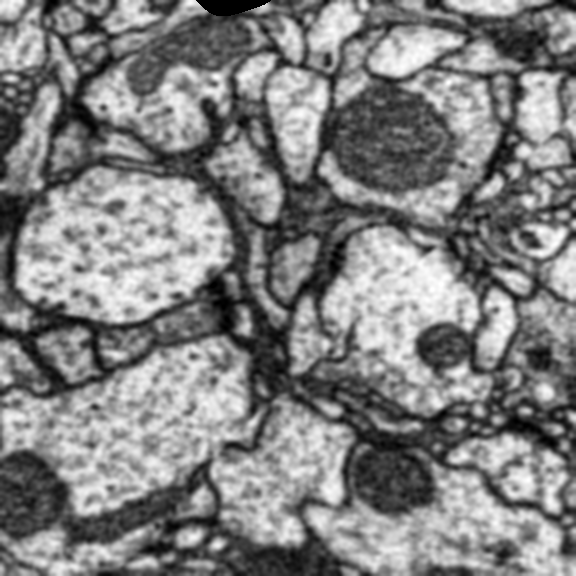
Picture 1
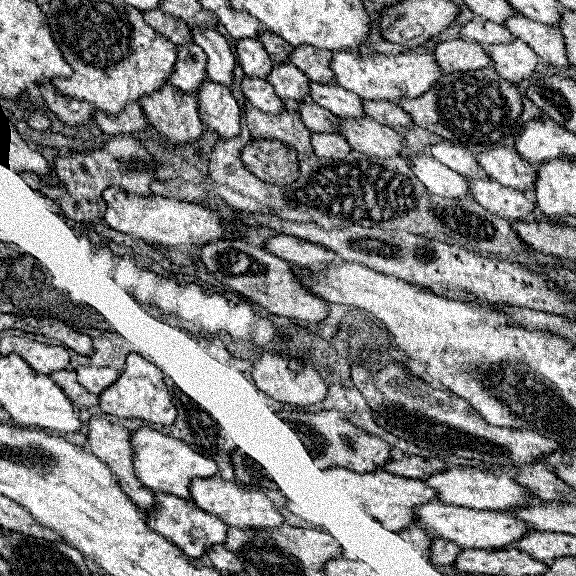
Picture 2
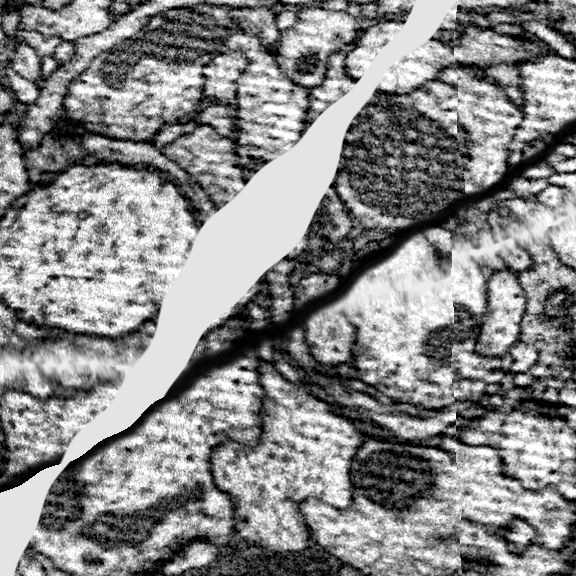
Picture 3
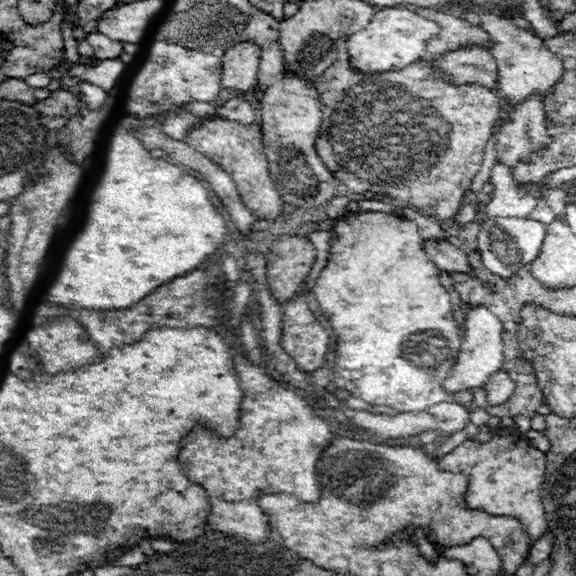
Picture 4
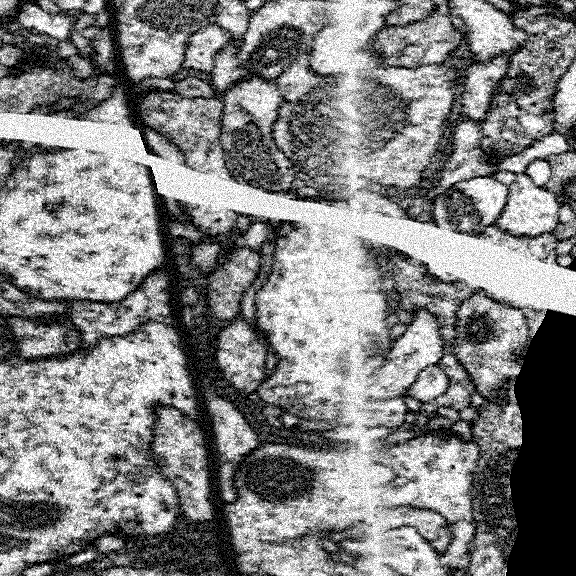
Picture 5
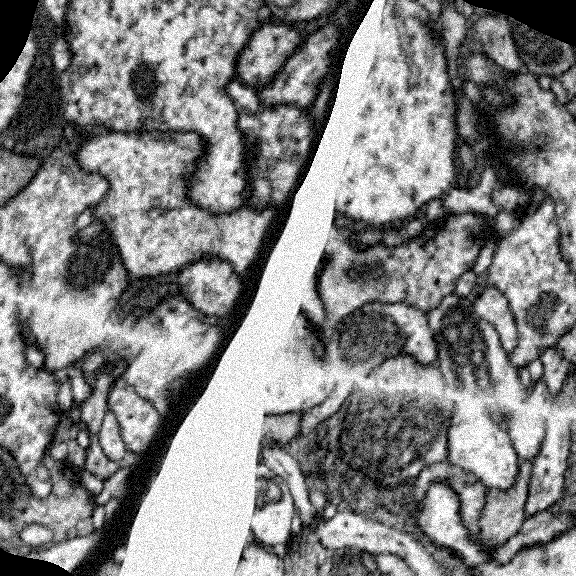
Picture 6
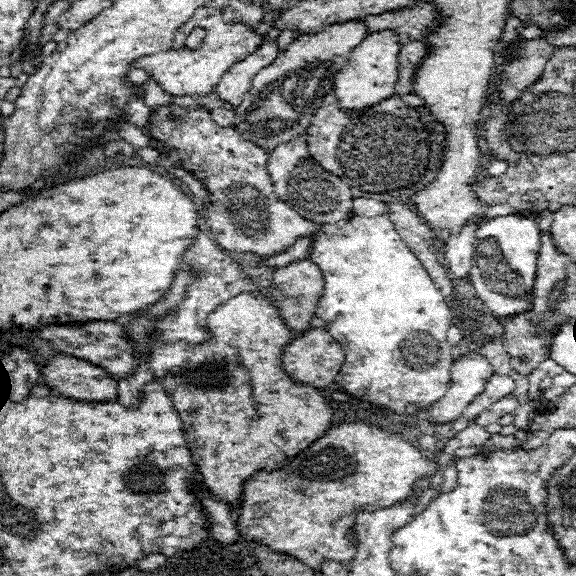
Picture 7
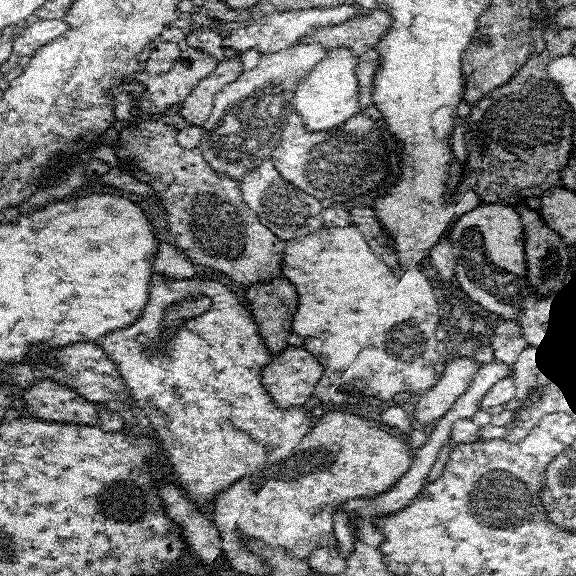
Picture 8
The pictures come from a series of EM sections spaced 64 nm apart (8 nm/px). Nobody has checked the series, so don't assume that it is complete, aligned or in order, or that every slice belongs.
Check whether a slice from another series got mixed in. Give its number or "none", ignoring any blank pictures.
2

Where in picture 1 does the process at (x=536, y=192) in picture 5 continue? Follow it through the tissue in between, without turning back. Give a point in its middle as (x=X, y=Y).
(x=571, y=275)

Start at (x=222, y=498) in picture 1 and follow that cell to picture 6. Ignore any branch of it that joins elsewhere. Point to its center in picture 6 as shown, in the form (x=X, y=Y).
(x=145, y=208)

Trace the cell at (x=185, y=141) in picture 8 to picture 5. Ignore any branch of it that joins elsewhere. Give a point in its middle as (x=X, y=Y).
(x=190, y=87)

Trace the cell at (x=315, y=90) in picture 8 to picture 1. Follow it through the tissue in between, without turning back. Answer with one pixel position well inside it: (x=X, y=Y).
(x=407, y=50)

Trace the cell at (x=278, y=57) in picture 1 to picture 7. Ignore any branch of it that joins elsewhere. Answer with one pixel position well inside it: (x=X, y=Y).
(x=237, y=82)

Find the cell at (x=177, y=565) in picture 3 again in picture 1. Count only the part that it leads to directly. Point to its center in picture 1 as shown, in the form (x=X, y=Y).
(x=188, y=536)

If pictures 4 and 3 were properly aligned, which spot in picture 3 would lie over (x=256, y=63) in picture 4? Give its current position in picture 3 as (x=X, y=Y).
(x=238, y=75)

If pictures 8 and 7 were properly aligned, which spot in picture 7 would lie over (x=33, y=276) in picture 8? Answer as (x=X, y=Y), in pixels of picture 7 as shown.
(x=59, y=253)

